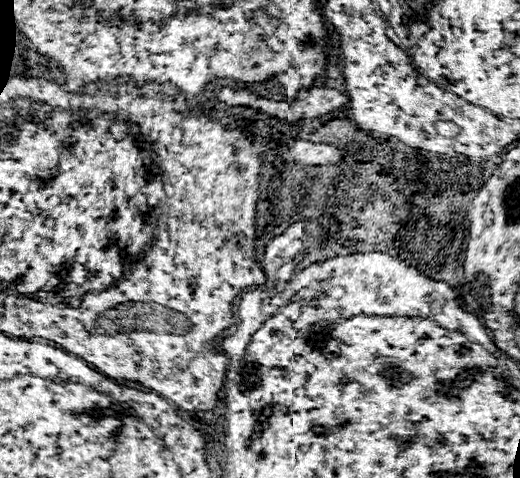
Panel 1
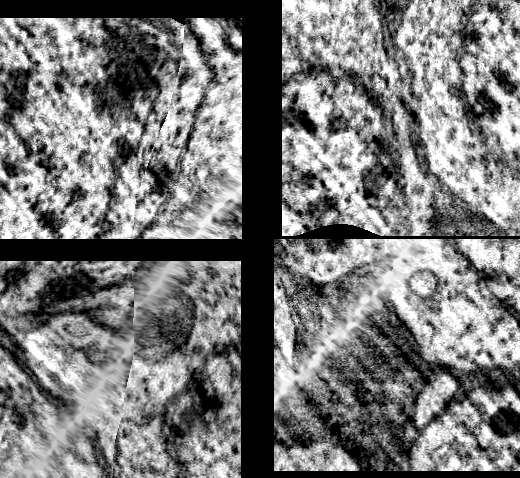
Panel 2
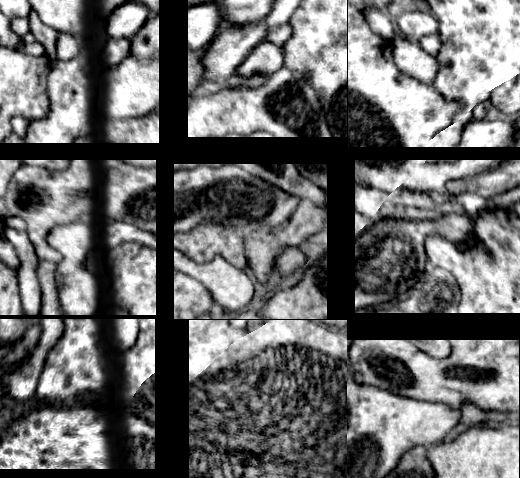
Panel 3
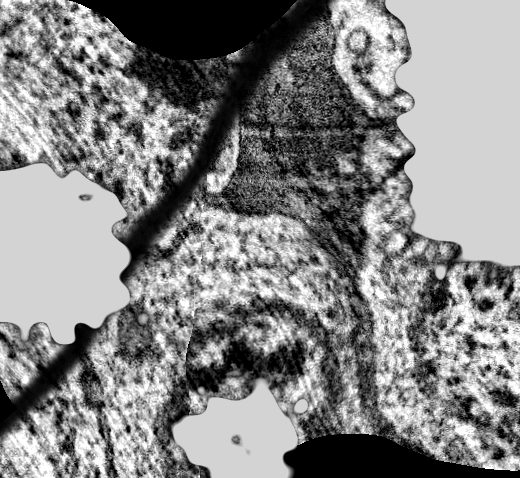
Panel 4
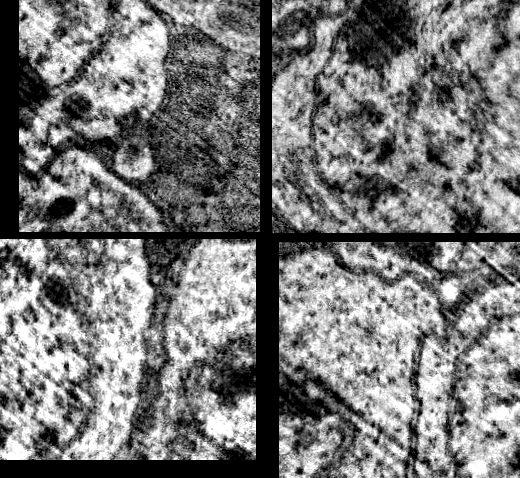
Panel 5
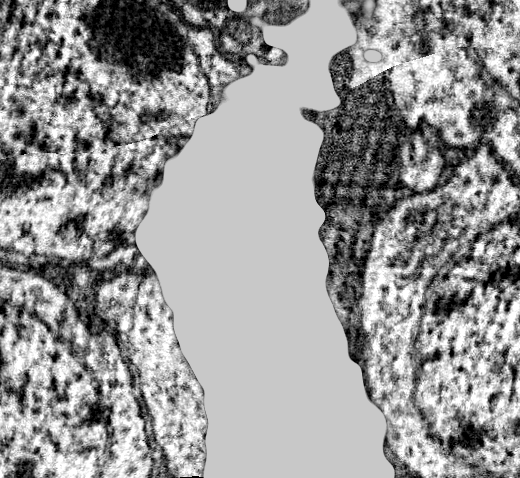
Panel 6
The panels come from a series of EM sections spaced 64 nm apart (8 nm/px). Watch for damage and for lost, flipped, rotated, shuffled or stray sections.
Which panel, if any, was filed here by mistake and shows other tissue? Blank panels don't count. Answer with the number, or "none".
3

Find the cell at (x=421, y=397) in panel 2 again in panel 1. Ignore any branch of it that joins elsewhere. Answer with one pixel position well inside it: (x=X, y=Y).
(x=311, y=103)

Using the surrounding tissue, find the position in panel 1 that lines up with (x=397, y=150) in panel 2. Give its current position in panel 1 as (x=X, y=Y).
(x=92, y=119)

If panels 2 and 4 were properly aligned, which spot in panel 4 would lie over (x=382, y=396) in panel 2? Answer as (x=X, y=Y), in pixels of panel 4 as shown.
(x=322, y=166)

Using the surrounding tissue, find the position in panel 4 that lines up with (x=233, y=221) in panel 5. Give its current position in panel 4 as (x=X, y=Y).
(x=276, y=198)

